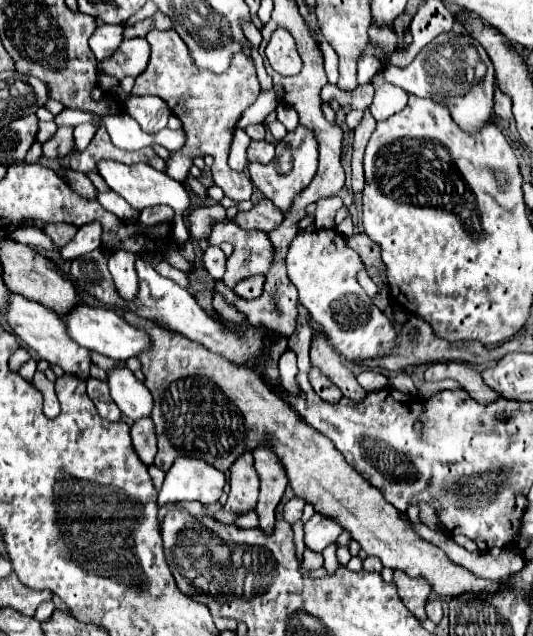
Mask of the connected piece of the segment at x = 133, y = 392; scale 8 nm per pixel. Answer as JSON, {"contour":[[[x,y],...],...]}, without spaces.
{"contour":[[[114,367],[108,371],[110,395],[120,411],[130,419],[148,417],[152,411],[152,395],[148,387],[134,377],[128,367]]]}

